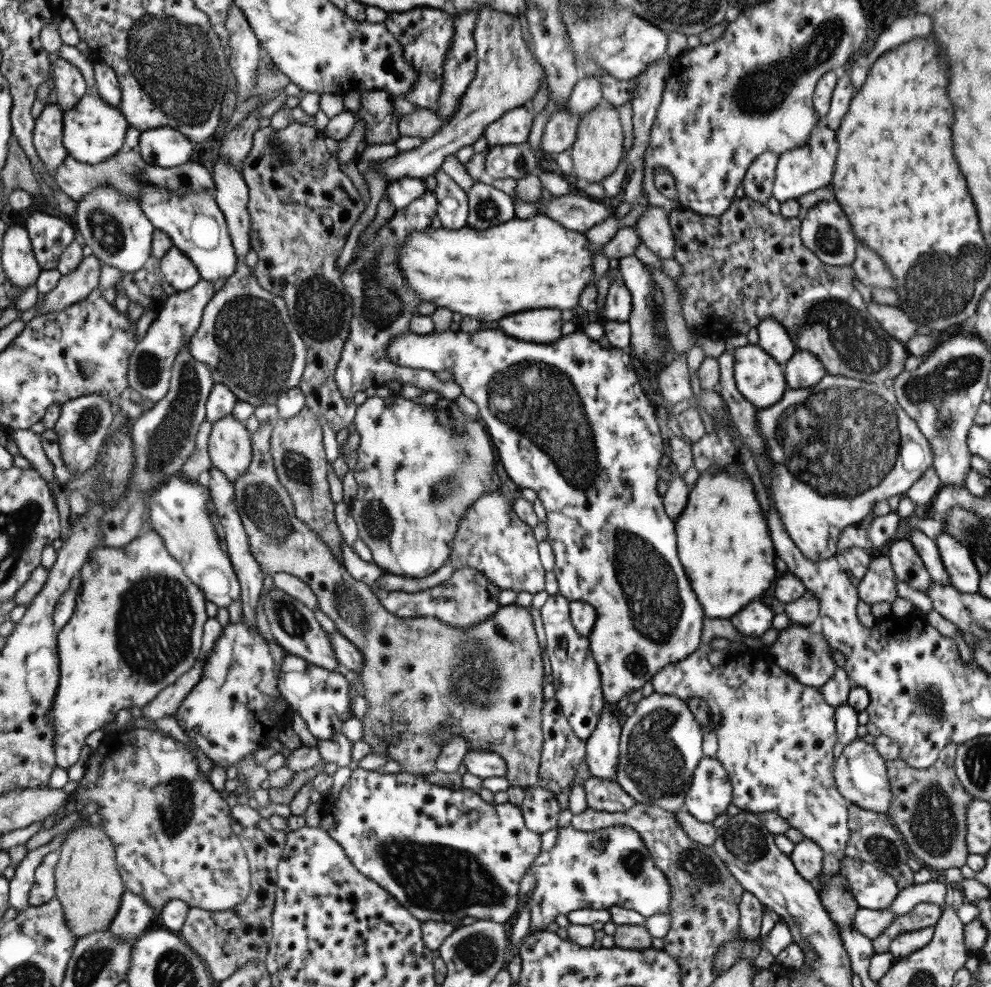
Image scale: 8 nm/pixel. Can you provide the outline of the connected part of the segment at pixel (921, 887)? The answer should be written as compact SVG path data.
M935 877L925 884L913 884L899 890L897 897L893 899L893 903L887 906L889 912L893 912L895 916L905 915L909 913L913 906L919 903L931 903L941 905L945 900L945 883Z

